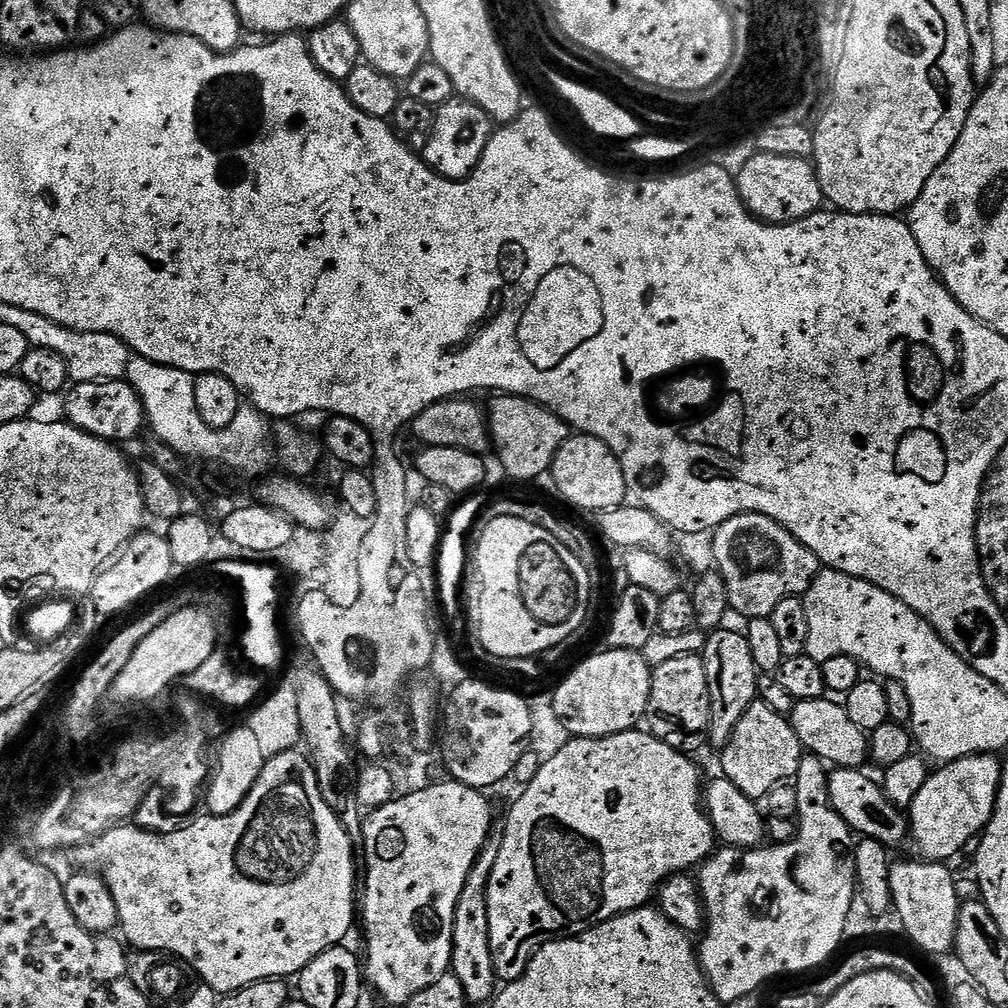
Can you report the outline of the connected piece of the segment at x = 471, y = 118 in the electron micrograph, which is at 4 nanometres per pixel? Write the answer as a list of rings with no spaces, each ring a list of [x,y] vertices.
[[[452,98],[439,105],[434,116],[432,130],[423,145],[422,159],[429,168],[445,180],[463,180],[472,175],[488,145],[488,137],[494,131],[493,121],[487,112],[463,98]]]

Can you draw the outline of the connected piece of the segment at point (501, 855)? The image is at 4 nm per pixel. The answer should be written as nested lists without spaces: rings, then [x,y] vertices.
[[[633,730],[619,732],[613,736],[599,736],[593,740],[569,739],[568,744],[562,746],[550,762],[540,765],[534,774],[534,780],[523,785],[521,792],[524,793],[513,802],[512,809],[508,812],[508,821],[504,824],[504,836],[499,837],[500,848],[496,851],[495,860],[492,861],[492,873],[488,879],[490,954],[494,970],[501,981],[517,980],[526,970],[530,954],[543,944],[549,944],[551,940],[565,940],[567,936],[577,936],[596,924],[621,916],[623,912],[632,912],[635,908],[645,907],[653,899],[657,888],[669,876],[684,874],[695,869],[712,854],[714,850],[712,823],[708,821],[708,813],[702,803],[700,772],[692,759],[691,755],[681,752],[679,748],[666,746],[666,742],[662,742],[647,730]]]

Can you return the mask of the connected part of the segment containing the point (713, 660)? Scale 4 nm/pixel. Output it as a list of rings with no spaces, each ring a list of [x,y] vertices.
[[[721,626],[707,633],[702,655],[706,666],[706,682],[710,690],[710,722],[706,740],[709,745],[712,743],[716,750],[723,750],[742,714],[746,714],[748,707],[758,699],[758,669],[754,657],[750,654],[750,642],[746,642],[743,631],[731,632],[728,626]]]

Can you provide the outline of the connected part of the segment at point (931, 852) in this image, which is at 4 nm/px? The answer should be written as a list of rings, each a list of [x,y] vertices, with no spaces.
[[[992,754],[979,756],[963,756],[957,760],[947,761],[943,766],[929,775],[928,780],[918,790],[912,800],[912,807],[907,809],[906,819],[910,825],[910,840],[916,843],[916,848],[925,860],[937,862],[952,862],[952,859],[967,846],[971,845],[983,833],[990,822],[992,811],[996,805],[996,795],[1000,789],[1001,761]]]

